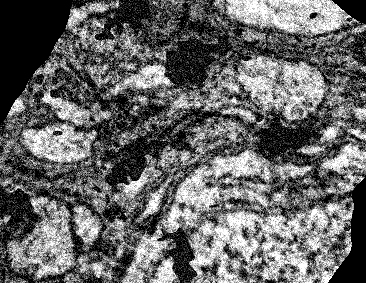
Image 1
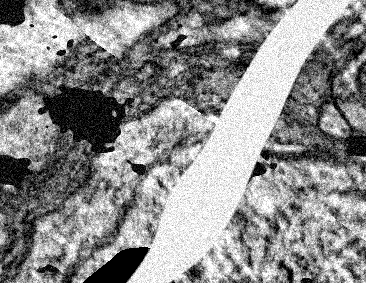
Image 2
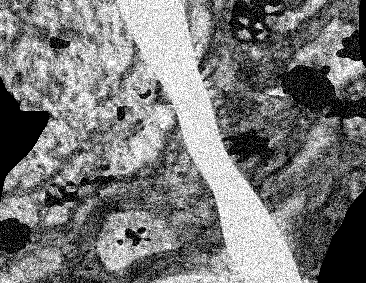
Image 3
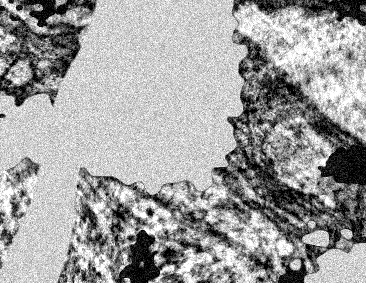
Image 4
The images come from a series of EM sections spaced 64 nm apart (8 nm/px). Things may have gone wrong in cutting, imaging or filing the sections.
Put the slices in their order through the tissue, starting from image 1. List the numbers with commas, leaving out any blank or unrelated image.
1, 3, 4, 2

